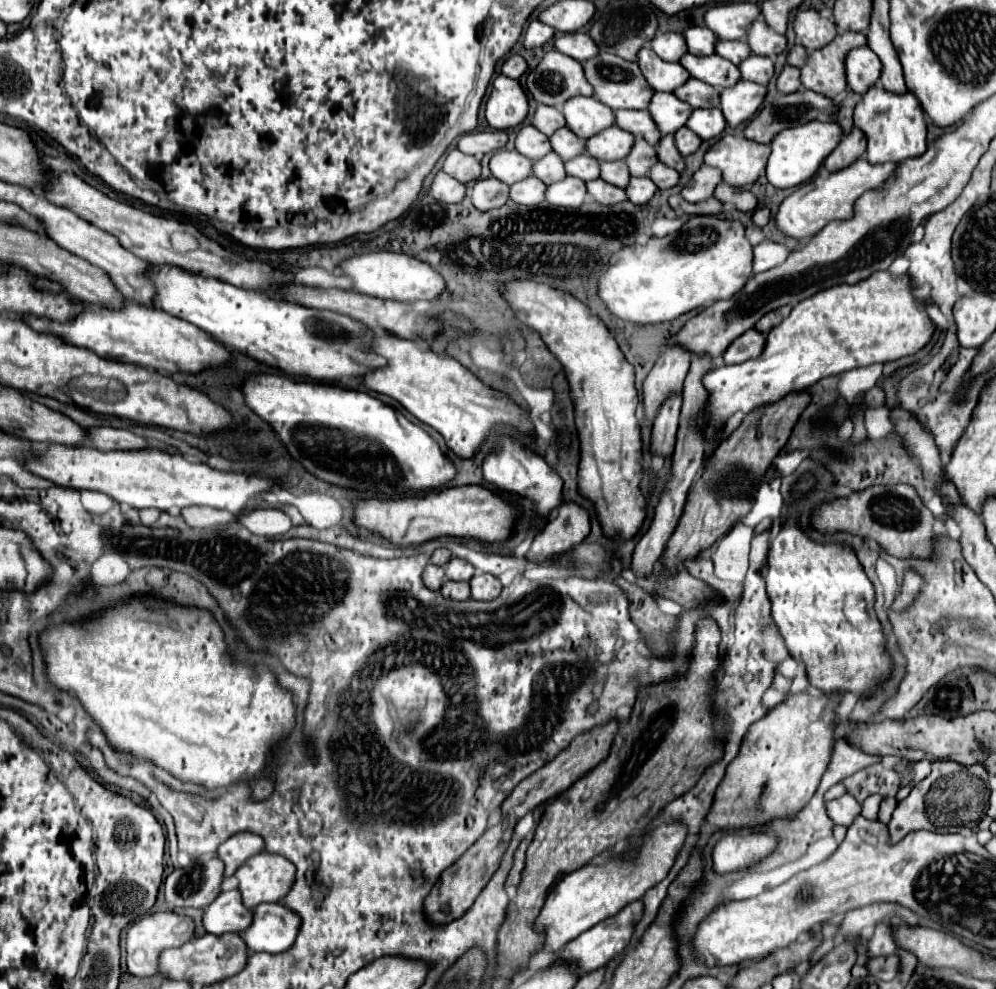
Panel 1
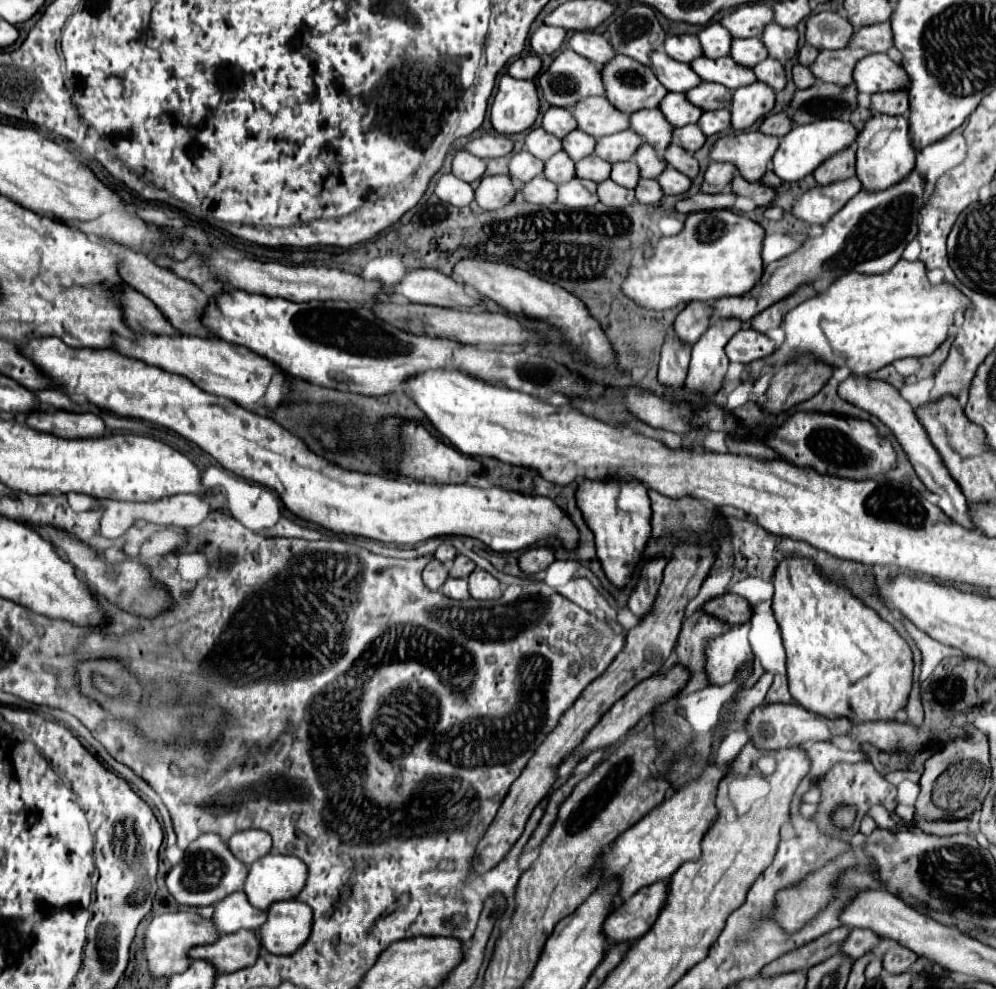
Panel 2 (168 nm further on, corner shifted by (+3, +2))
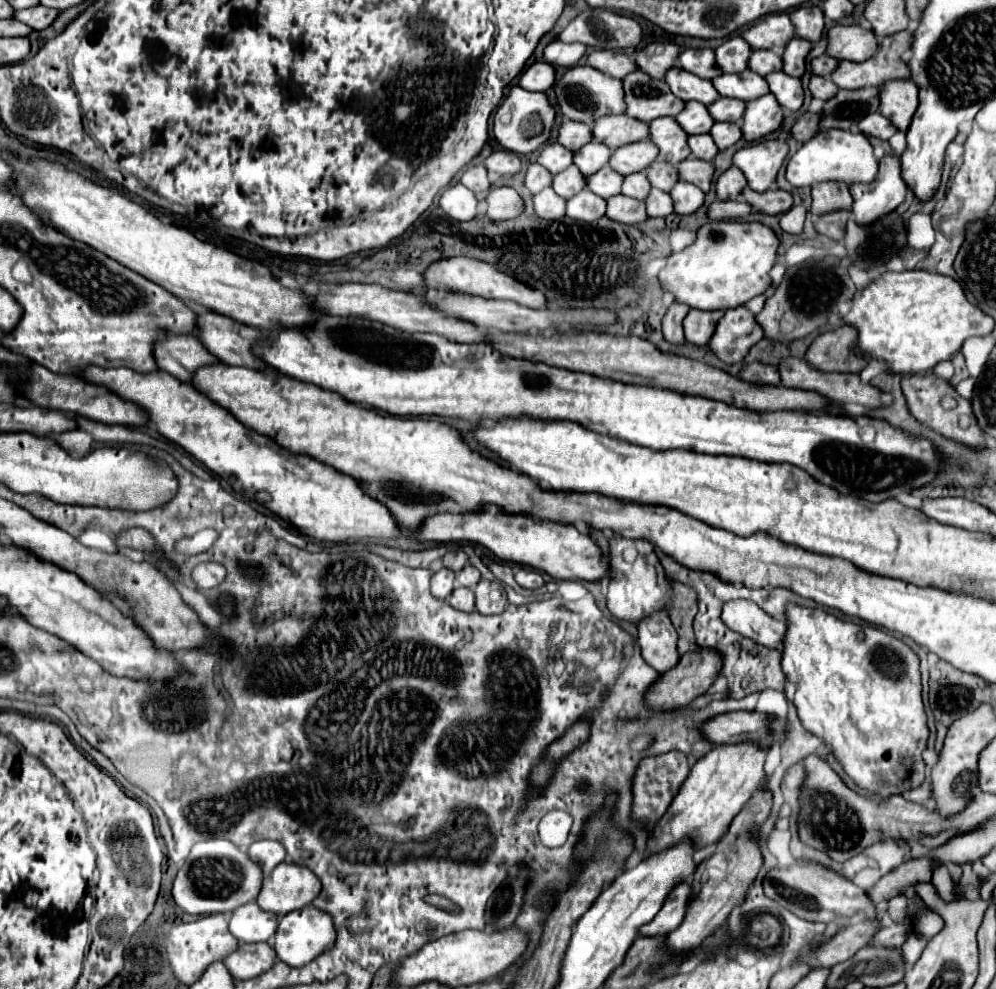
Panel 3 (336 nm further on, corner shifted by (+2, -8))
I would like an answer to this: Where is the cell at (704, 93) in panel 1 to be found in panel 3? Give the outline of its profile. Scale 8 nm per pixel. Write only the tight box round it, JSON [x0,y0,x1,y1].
[708,97,746,121]

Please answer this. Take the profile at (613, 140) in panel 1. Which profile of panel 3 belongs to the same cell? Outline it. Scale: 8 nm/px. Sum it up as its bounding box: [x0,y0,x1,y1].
[610,139,658,175]

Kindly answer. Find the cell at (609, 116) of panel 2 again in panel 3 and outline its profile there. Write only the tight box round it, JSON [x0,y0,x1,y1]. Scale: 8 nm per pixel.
[592,115,650,151]

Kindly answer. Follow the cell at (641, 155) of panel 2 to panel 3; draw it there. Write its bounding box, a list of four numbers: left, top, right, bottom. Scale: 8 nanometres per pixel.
[646,161,678,193]

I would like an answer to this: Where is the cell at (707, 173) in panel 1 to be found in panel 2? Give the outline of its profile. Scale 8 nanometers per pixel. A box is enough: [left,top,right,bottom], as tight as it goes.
[701,163,735,193]

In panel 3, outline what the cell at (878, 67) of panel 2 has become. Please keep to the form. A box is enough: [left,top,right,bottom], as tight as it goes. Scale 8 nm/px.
[880,81,918,131]

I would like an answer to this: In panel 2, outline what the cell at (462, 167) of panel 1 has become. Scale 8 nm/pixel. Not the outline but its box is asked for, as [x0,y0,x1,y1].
[453,151,485,183]

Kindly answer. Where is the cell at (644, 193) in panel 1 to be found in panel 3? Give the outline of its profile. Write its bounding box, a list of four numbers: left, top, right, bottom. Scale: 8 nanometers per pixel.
[646,189,674,217]

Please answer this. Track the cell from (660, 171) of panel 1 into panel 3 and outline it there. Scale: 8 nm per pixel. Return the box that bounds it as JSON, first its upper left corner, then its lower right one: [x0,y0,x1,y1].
[670,181,704,215]

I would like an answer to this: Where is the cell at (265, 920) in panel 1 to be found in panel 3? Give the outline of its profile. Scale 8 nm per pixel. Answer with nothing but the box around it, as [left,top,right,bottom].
[274,905,336,967]

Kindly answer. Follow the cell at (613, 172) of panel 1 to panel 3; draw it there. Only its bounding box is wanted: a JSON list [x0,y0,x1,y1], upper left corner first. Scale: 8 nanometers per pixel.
[622,173,652,199]

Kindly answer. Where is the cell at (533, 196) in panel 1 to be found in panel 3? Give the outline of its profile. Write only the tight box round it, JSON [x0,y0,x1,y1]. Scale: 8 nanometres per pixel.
[534,187,566,221]

